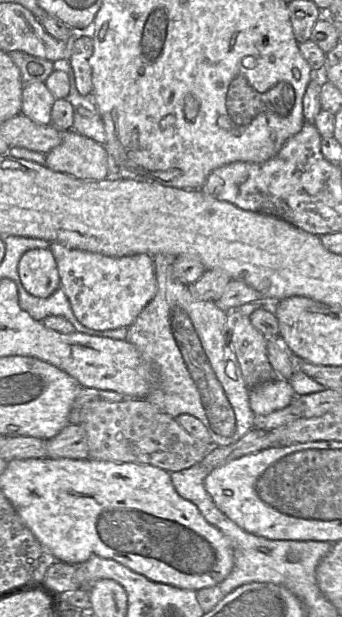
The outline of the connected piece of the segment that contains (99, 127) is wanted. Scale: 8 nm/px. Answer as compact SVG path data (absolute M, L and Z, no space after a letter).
M68 63L63 67L67 69L70 80L70 90L66 99L73 106L73 130L105 146L106 132L104 122L92 92L87 96L79 94L75 87L74 74L68 68Z

